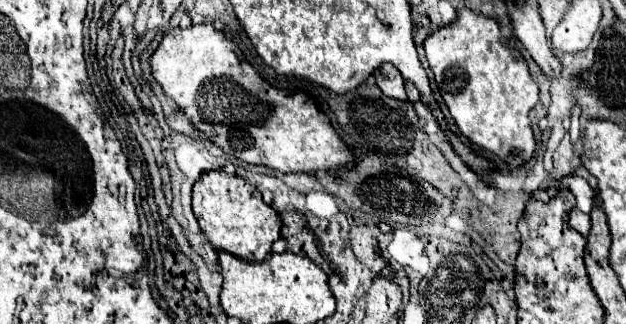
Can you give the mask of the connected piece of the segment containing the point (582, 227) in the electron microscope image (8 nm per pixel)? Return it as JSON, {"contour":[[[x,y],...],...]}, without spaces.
{"contour":[[[572,208],[570,210],[570,216],[568,216],[568,222],[582,236],[588,236],[588,232],[590,232],[590,216],[588,214],[582,214],[578,208]]]}

